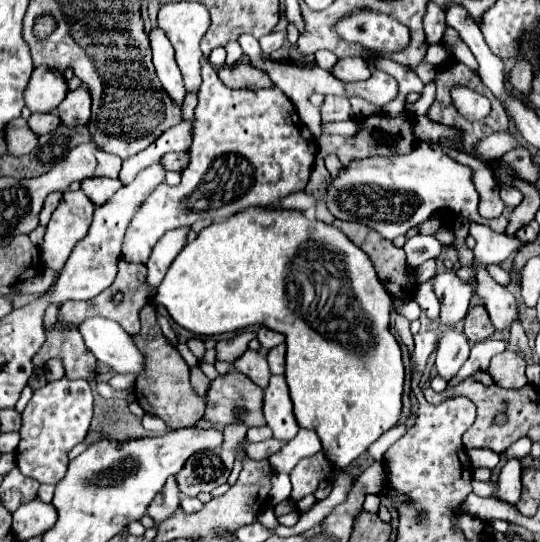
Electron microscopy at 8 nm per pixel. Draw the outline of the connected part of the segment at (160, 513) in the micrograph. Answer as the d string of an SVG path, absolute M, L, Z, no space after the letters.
M170 476L164 484L164 488L156 494L156 498L148 506L148 516L160 524L166 518L170 518L174 512L180 510L180 490L176 484L176 478Z

